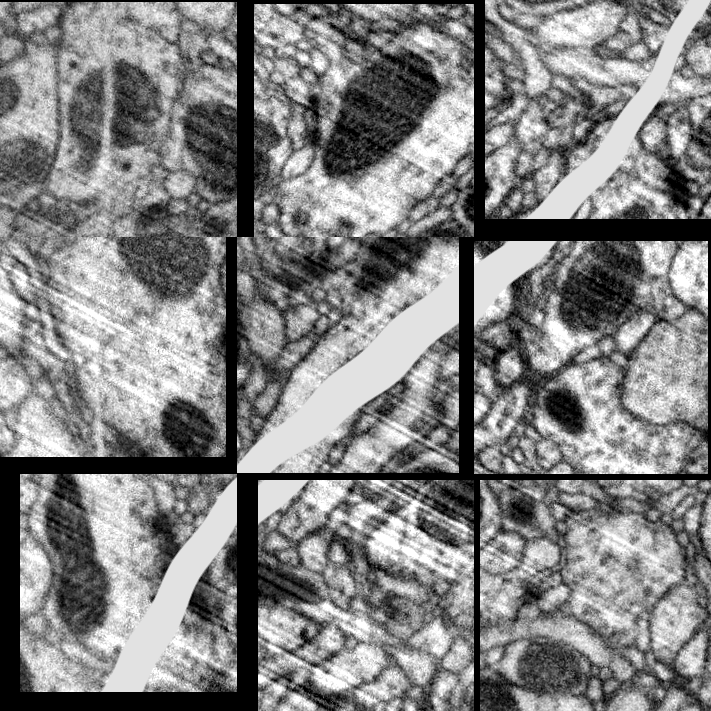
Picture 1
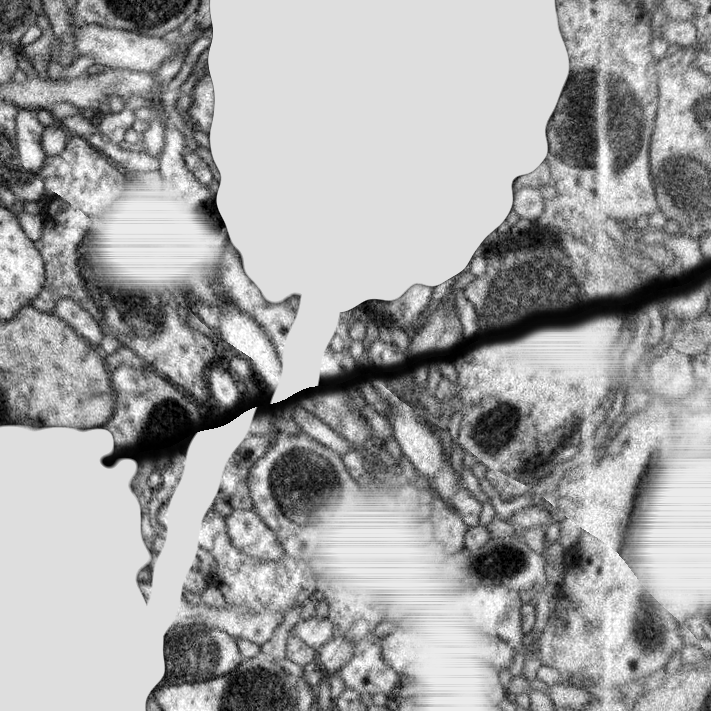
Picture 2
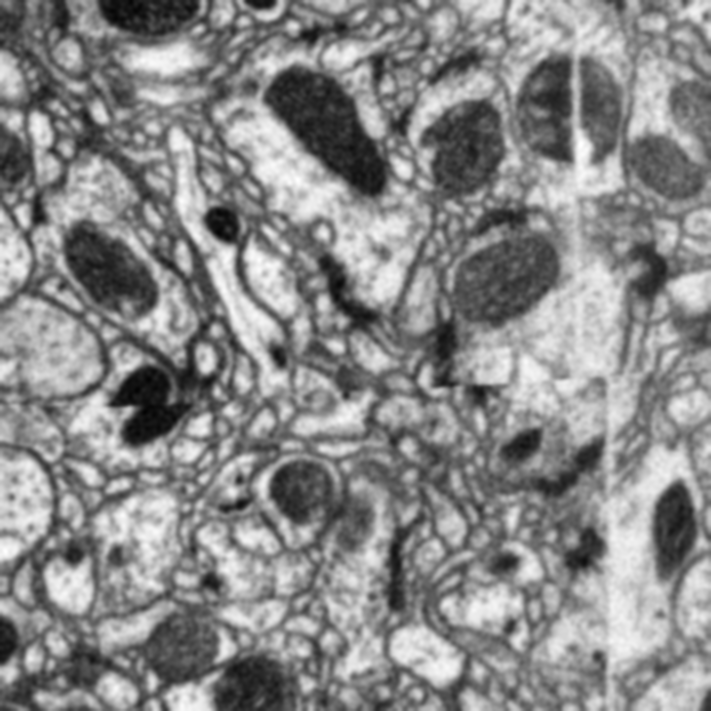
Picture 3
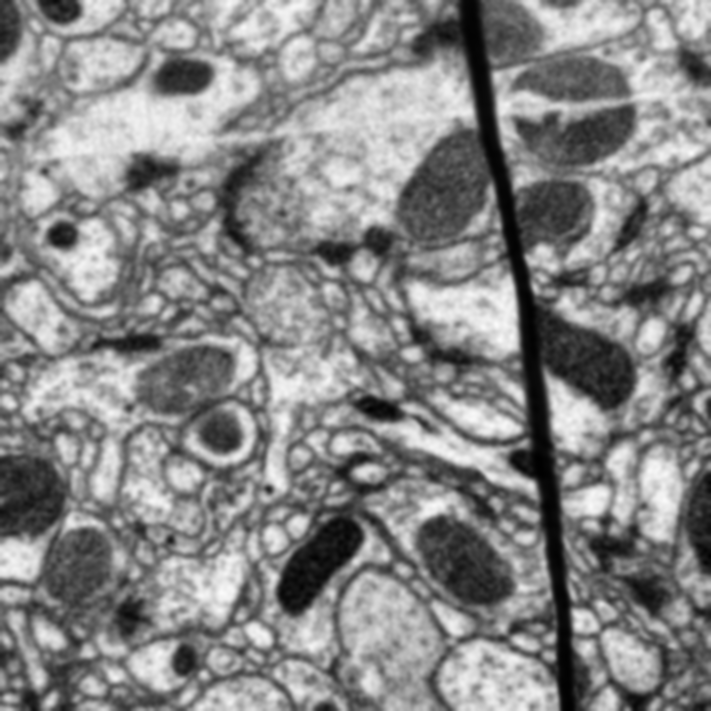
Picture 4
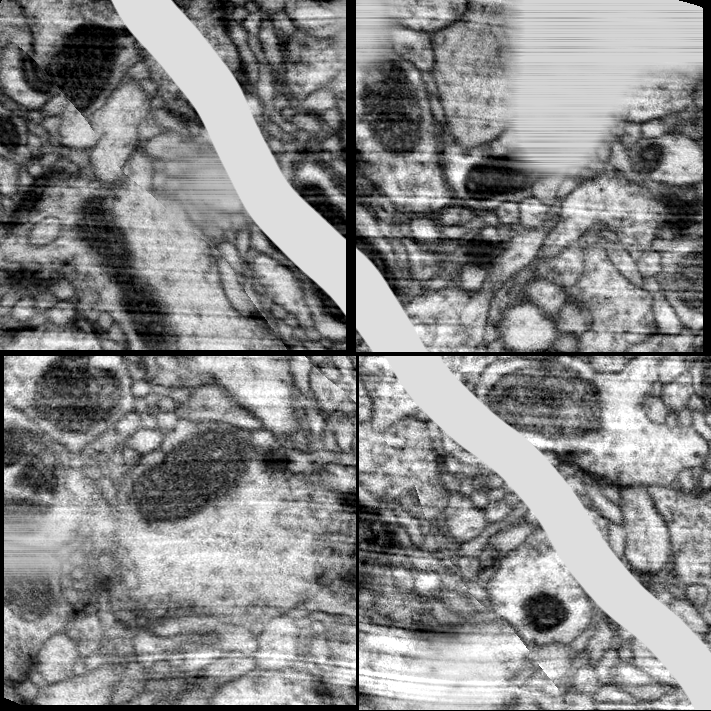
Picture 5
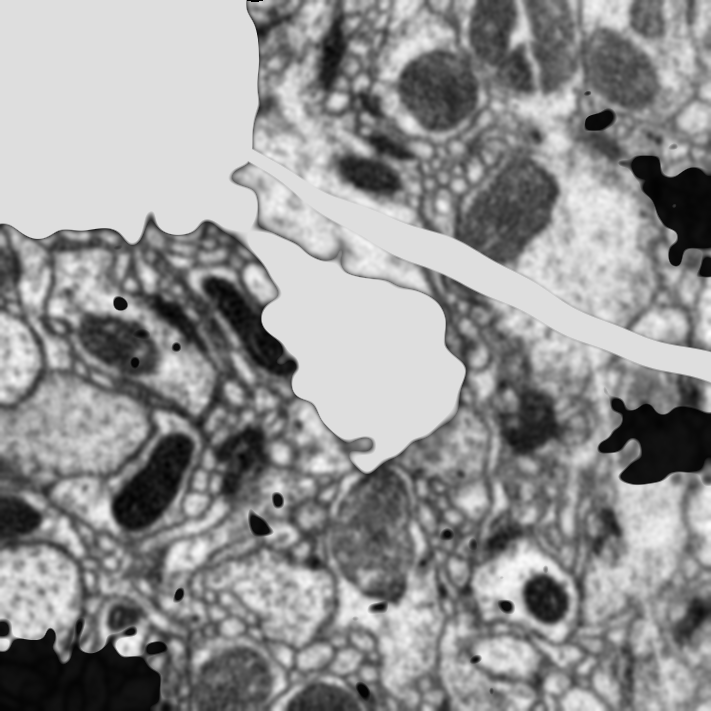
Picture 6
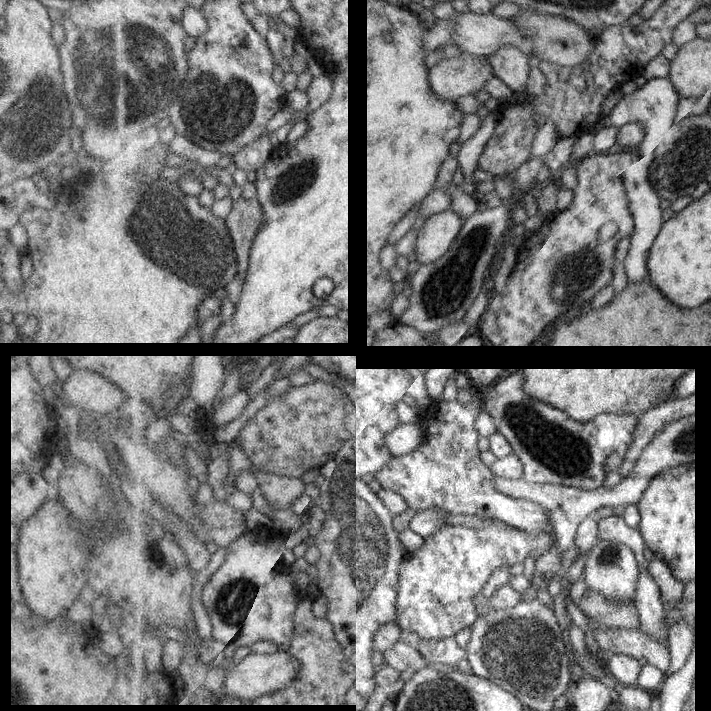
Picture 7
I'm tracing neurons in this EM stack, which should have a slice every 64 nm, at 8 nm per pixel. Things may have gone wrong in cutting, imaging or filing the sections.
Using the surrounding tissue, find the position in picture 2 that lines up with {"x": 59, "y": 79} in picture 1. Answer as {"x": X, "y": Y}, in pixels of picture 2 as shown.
{"x": 652, "y": 95}

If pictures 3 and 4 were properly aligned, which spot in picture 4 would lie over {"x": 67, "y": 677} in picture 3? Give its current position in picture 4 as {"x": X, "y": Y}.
{"x": 58, "y": 682}

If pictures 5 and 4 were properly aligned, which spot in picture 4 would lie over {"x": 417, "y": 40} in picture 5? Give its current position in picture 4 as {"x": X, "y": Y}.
{"x": 463, "y": 627}

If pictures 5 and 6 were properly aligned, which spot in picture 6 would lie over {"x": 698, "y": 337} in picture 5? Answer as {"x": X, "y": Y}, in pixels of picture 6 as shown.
{"x": 296, "y": 689}

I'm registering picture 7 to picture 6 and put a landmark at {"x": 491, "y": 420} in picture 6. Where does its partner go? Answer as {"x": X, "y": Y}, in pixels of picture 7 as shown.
{"x": 248, "y": 420}

